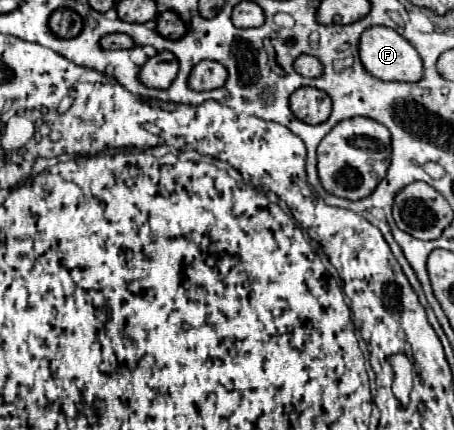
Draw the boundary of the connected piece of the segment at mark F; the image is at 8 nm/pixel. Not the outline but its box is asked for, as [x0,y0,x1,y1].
[359,26,423,82]

